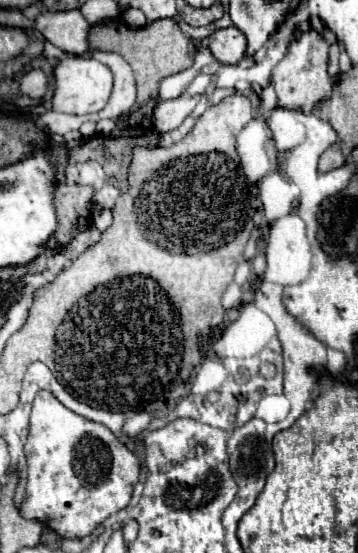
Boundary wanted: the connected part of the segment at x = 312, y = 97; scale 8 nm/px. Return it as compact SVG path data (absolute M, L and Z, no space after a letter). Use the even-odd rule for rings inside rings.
M318 34L316 40L312 42L308 50L308 62L306 64L292 64L292 52L286 54L278 66L272 70L272 86L278 94L278 106L288 108L288 110L302 110L302 112L312 112L314 106L330 96L332 92L332 82L328 76L328 44L326 40Z

